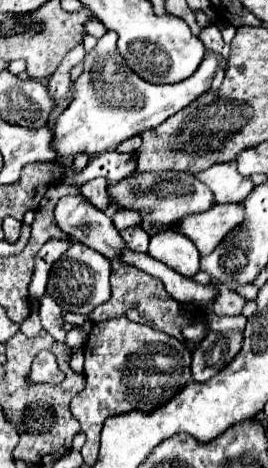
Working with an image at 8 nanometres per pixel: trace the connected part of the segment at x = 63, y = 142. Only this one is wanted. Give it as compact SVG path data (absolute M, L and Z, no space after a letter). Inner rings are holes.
M109 30L101 37L93 51L90 51L85 57L85 71L75 81L75 90L73 91L73 99L69 103L69 107L57 117L55 129L53 129L53 141L51 141L51 149L57 153L57 157L75 157L79 153L87 153L87 155L99 155L105 151L113 151L119 143L123 143L129 137L135 137L139 133L143 133L145 129L153 129L163 123L167 118L175 115L177 111L185 109L193 99L197 99L199 95L203 95L213 81L215 75L215 67L217 67L217 59L213 55L205 57L203 63L199 65L199 69L181 83L175 85L149 85L145 81L135 81L139 77L129 75L129 81L137 87L137 91L141 91L141 101L143 106L140 109L134 107L107 107L103 105L95 93L98 89L97 83L93 78L93 63L97 56L107 53L107 48L116 48L118 35L115 31ZM102 47L102 50L101 50ZM141 85L141 87L139 87Z

